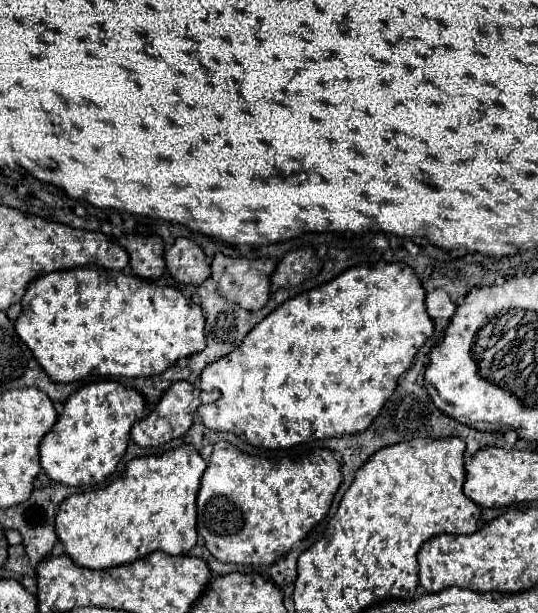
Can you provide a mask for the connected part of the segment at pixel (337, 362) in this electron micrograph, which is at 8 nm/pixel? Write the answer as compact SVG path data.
M385 261L375 263L371 267L347 269L341 275L337 275L335 279L327 281L325 285L319 285L315 289L309 289L309 291L303 291L303 293L295 295L293 299L287 299L283 305L279 305L275 311L271 311L265 317L265 321L255 325L247 333L245 341L237 349L233 349L233 353L229 353L229 357L221 357L221 361L213 361L203 369L201 389L205 389L205 391L219 389L221 399L211 403L211 405L201 405L197 409L197 413L201 417L201 423L207 429L231 431L235 435L247 435L247 441L251 445L263 447L263 449L287 449L287 447L293 447L297 443L317 441L317 439L325 439L325 437L337 437L337 435L345 435L345 433L359 433L359 431L367 429L367 425L381 411L383 403L395 391L399 375L405 373L411 367L413 357L419 351L419 347L433 335L433 321L429 319L423 301L425 301L425 289L417 281L417 275L413 273L413 269L405 263L385 263Z

